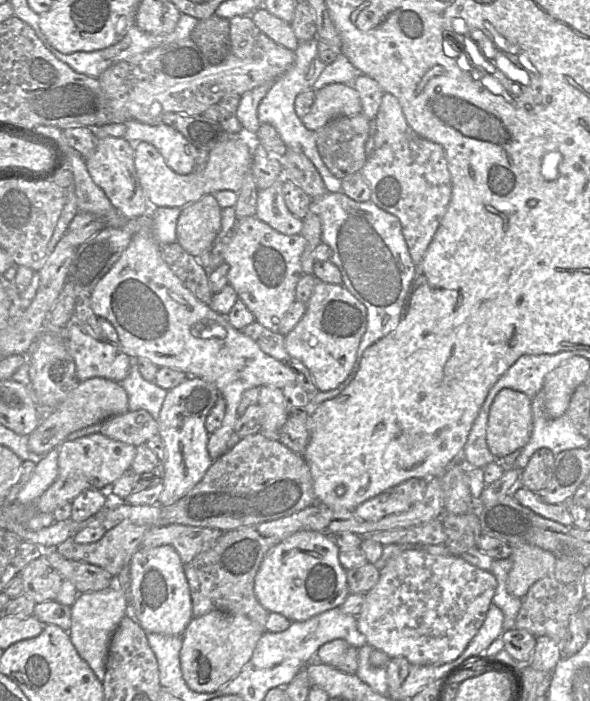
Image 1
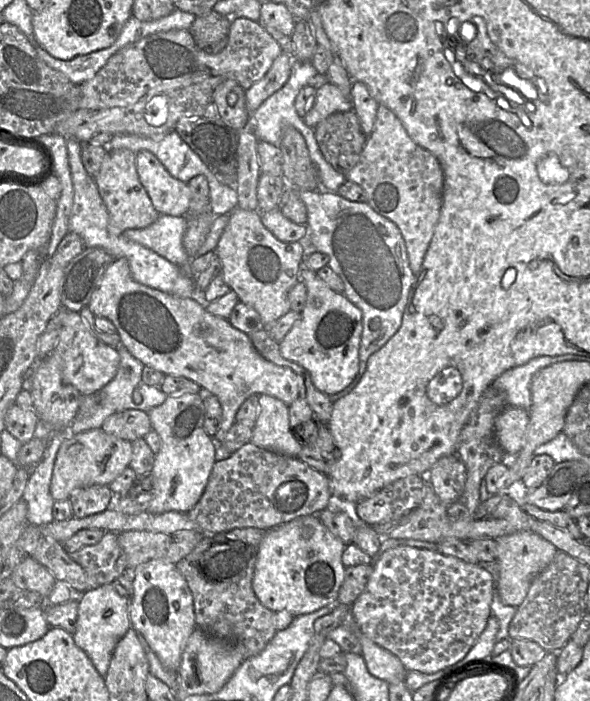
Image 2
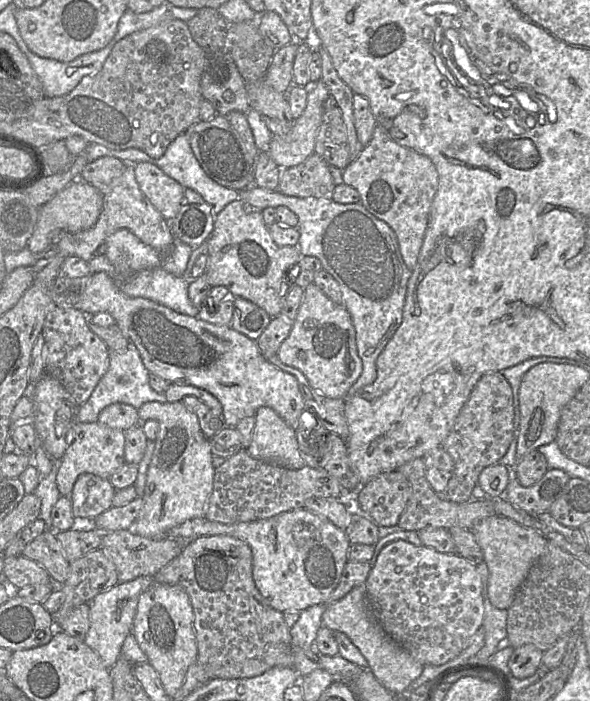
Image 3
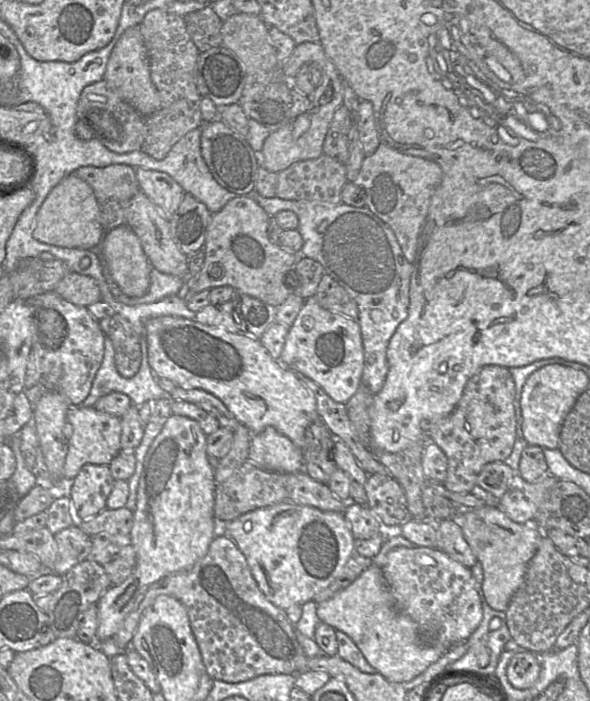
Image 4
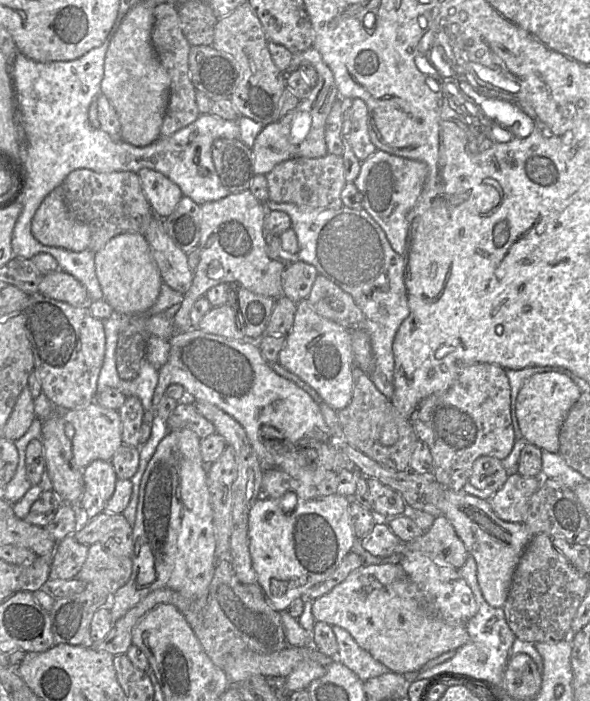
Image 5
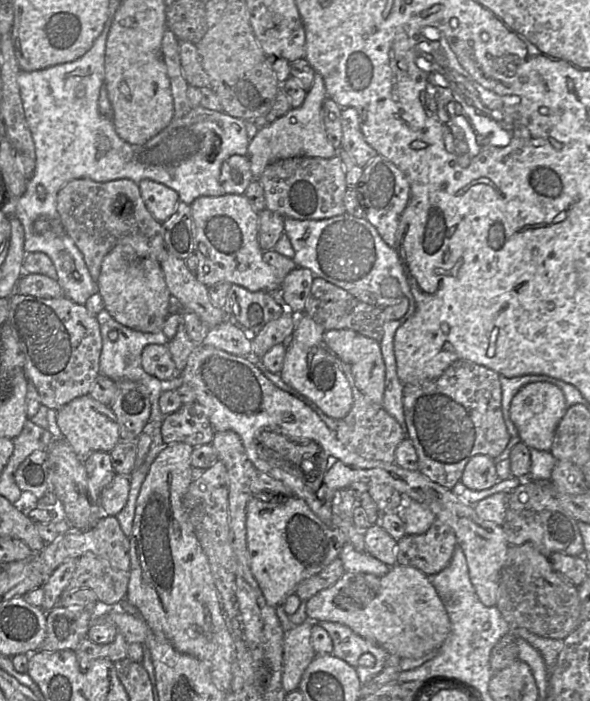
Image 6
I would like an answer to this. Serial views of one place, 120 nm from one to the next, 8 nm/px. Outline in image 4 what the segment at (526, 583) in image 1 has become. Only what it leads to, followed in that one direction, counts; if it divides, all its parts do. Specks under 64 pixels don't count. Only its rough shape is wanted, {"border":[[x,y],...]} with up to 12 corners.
{"border":[[497,506],[456,518],[505,612],[544,531]]}

